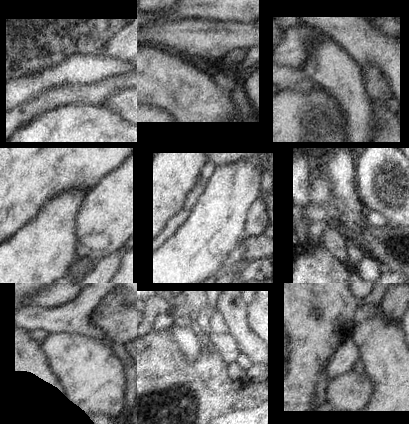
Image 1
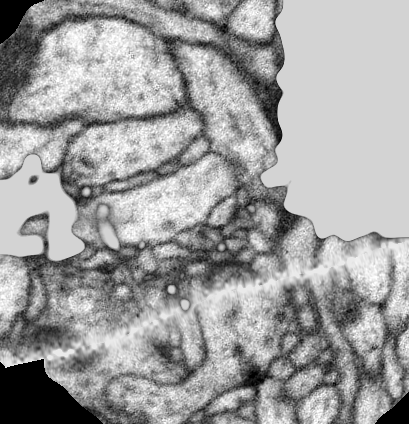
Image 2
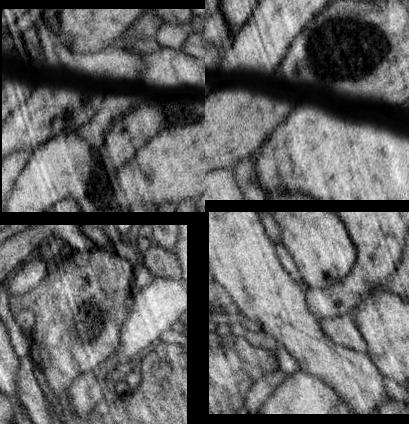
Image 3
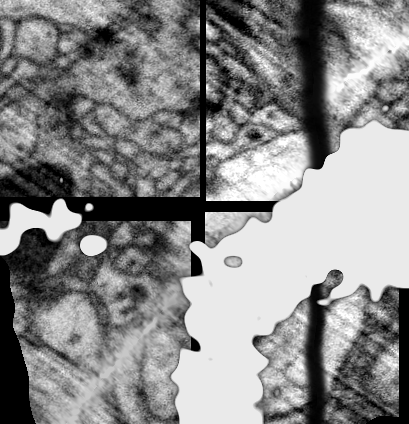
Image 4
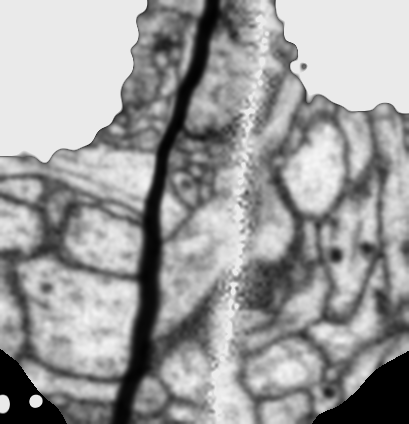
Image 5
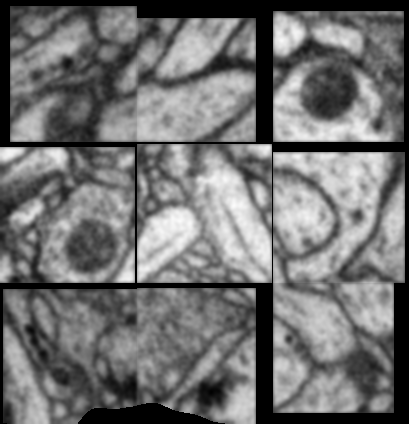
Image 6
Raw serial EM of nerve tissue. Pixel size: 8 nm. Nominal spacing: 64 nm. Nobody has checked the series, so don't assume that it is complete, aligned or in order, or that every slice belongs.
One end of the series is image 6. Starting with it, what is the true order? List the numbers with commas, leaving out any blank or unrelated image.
6, 3, 5, 2, 1, 4

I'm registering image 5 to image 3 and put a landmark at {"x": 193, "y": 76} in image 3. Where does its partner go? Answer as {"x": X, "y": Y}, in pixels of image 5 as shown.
{"x": 283, "y": 375}

